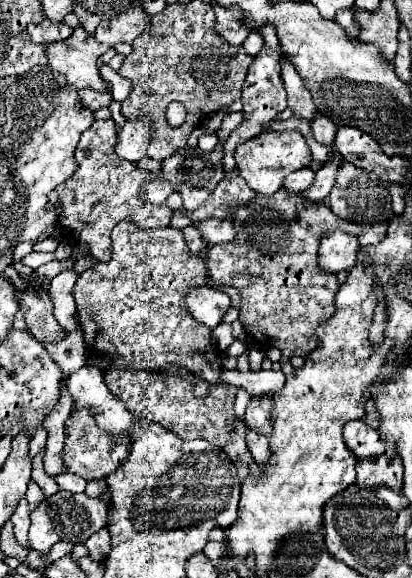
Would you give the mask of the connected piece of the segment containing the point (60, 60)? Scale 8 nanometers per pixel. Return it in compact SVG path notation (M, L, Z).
M77 26L69 40L63 40L61 44L49 44L45 52L49 66L63 74L75 90L93 88L99 92L107 92L109 84L99 76L97 70L97 62L107 48L109 46L97 44L83 26Z

